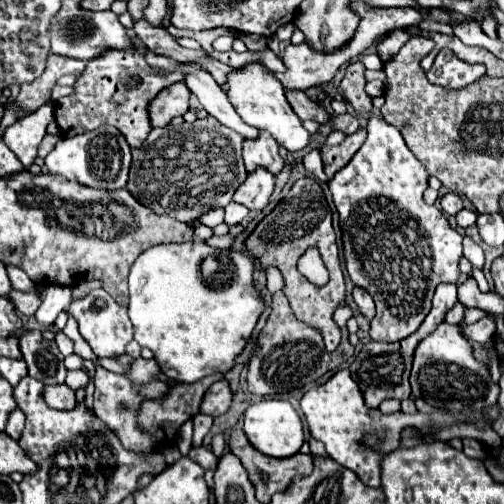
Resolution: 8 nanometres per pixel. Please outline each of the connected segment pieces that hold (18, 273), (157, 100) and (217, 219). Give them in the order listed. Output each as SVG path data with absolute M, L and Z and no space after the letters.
M6 265L6 273L8 273L8 279L10 279L14 289L18 289L18 291L36 291L34 283L28 279L28 275L20 267Z
M172 83L172 87L164 87L148 105L148 119L152 127L166 127L174 117L182 117L188 111L188 99L190 99L190 89L186 83Z
M211 209L206 215L202 215L198 221L208 225L208 227L216 227L216 225L220 225L224 221L224 209Z

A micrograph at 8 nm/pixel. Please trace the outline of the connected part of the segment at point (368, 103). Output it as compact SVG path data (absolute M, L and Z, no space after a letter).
M360 61L350 63L346 67L346 75L340 83L340 91L344 91L344 101L348 101L348 105L354 111L370 113L372 111L372 99L364 91L364 83L366 83L364 71L366 71L366 67Z

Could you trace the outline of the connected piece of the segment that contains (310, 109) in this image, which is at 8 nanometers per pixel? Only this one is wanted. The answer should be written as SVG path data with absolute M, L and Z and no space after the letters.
M286 91L286 99L292 105L294 113L302 121L308 119L314 119L316 123L328 123L330 121L330 115L326 113L326 109L322 105L314 103L312 99L308 99L306 93L302 93L302 91Z

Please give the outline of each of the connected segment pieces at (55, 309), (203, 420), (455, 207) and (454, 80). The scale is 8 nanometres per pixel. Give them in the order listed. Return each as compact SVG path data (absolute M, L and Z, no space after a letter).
M48 285L42 307L36 311L36 321L42 325L52 325L58 313L70 305L70 297L72 297L72 289L60 285Z
M196 415L194 417L194 433L192 443L194 445L202 445L202 439L206 437L206 433L210 431L210 427L212 427L212 417L208 417L208 415Z
M448 193L440 199L440 205L444 209L446 215L456 215L458 211L462 211L462 199L456 193Z
M438 55L432 69L426 73L428 81L432 85L440 85L444 89L464 89L470 83L478 81L484 75L484 67L468 67L468 63L456 59L452 55L452 61L448 61L446 57L450 55Z

